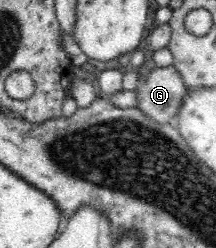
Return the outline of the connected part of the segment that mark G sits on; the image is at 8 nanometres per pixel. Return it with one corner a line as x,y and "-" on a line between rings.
173,64
153,68
148,77
138,82
138,108
157,122
173,123
187,94
180,72

